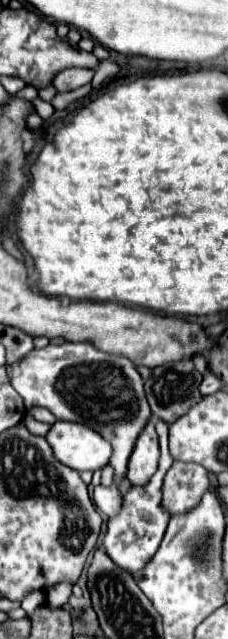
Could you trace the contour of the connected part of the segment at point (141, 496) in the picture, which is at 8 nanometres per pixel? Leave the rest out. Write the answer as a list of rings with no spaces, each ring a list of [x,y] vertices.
[[[157,419],[157,435],[161,443],[161,459],[159,459],[159,469],[151,477],[151,481],[145,487],[131,487],[131,491],[123,497],[123,507],[121,513],[109,519],[107,525],[107,535],[103,539],[103,547],[107,555],[123,569],[129,571],[139,571],[141,567],[147,565],[147,561],[155,555],[163,535],[165,527],[169,523],[169,513],[165,507],[161,507],[161,485],[167,469],[173,465],[173,457],[169,455],[169,445],[167,445],[167,435],[169,435],[169,425],[161,419]]]

